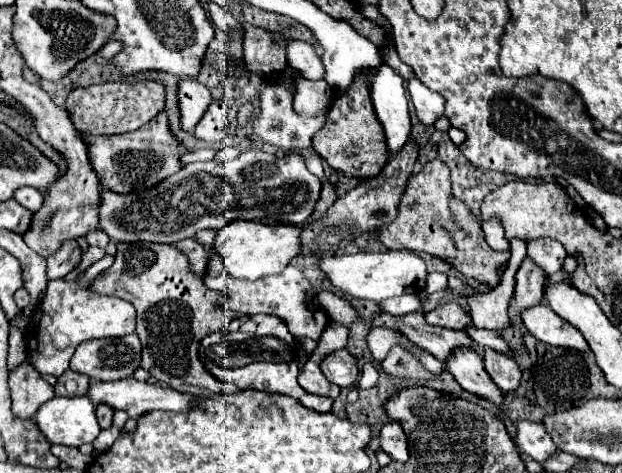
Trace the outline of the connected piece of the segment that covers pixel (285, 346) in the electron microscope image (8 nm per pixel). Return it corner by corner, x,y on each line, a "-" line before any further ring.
272,315
234,317
222,331
210,333
200,341
198,355
200,355
200,361
204,363
204,367
216,379
220,379
224,383
234,383
238,389
258,389
258,391
266,391
266,393
284,393
284,395
298,399
302,405
306,405
308,409
314,409
318,413
328,413
332,409
334,399
312,395
298,385
298,381
296,381
296,377
298,377
298,341
290,335
290,331
286,329
286,323
278,317
272,317

